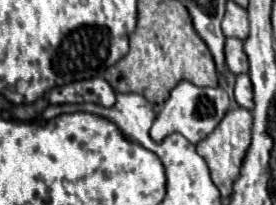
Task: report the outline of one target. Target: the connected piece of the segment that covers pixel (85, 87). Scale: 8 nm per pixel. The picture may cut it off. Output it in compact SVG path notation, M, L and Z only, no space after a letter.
M92 77L92 79L76 81L76 83L70 83L70 85L54 87L48 95L48 101L52 105L96 103L96 105L102 105L102 107L114 107L116 93L102 77Z

